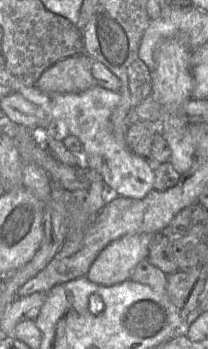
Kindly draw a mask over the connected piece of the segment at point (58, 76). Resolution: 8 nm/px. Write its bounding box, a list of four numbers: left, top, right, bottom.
[36,53,95,93]

